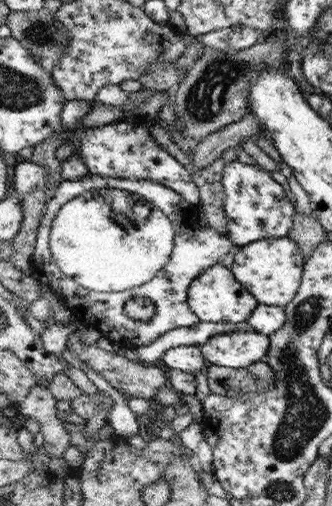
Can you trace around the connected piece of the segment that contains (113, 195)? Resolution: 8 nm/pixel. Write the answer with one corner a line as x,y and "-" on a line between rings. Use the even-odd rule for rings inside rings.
87,174
83,178
72,181
63,180
58,189
48,201
47,212
41,219
35,250
33,251
32,268
33,278
38,279
40,284
51,288
54,293
65,304
65,307
72,311
76,318
84,322
84,325
92,327
110,341
117,343
120,348
140,348
150,345
153,341
159,339
165,333
181,327
192,327
198,325
201,321
187,302
188,288
201,272
206,271
213,265
220,264
222,257
228,255
231,250
238,246
231,240
228,234
218,233
216,229
210,229
205,225
202,219
203,213
200,211
200,205
192,204
187,197
172,191
168,186
150,179
128,179
122,177
100,177
99,175
-
134,297
151,299
152,305
156,305
156,313
148,322
140,322
130,319
125,313
125,303

